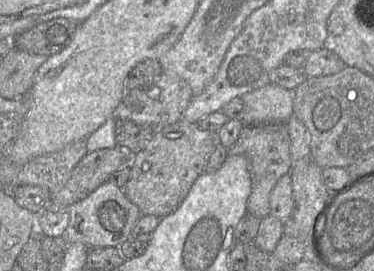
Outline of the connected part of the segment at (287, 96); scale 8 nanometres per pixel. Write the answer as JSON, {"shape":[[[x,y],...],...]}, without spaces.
{"shape":[[[269,83],[261,88],[245,93],[241,96],[243,110],[241,121],[245,126],[259,125],[272,122],[285,122],[293,113],[293,90],[280,85]]]}

